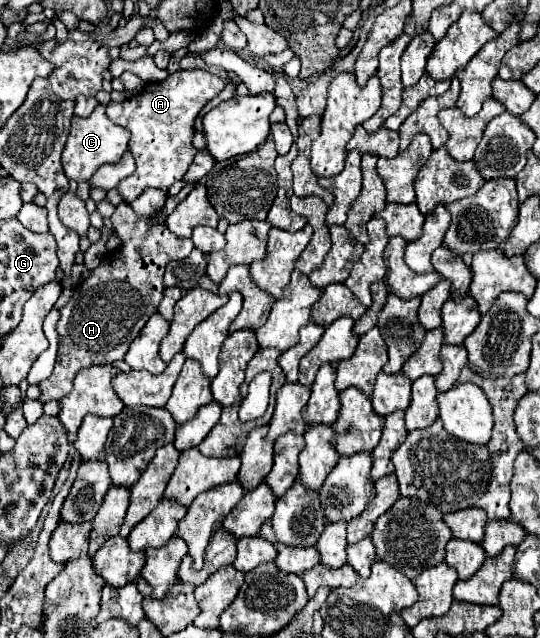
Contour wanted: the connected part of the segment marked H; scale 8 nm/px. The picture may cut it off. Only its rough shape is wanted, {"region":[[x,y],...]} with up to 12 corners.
{"region":[[121,203],[122,247],[60,309],[40,403],[74,375],[124,359],[162,301],[162,275],[194,249]]}

